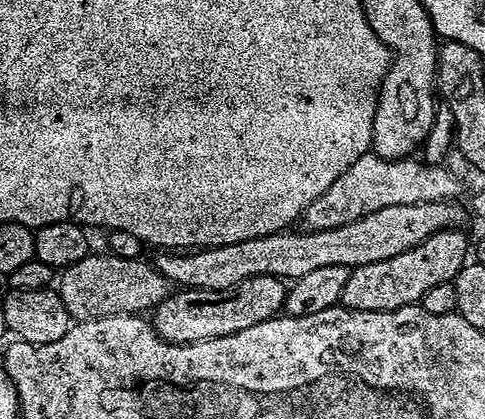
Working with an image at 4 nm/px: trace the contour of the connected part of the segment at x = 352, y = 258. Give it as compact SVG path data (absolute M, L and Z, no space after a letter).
M442 200L409 206L385 206L385 210L365 214L357 222L349 222L333 230L282 230L229 246L187 250L182 254L163 250L156 255L159 257L154 257L153 263L157 271L165 274L165 278L180 289L225 290L254 276L278 276L284 282L294 282L324 266L360 268L369 262L393 258L393 254L405 254L405 250L413 250L413 246L425 242L425 238L462 225L459 223L463 220L463 212L457 205Z

